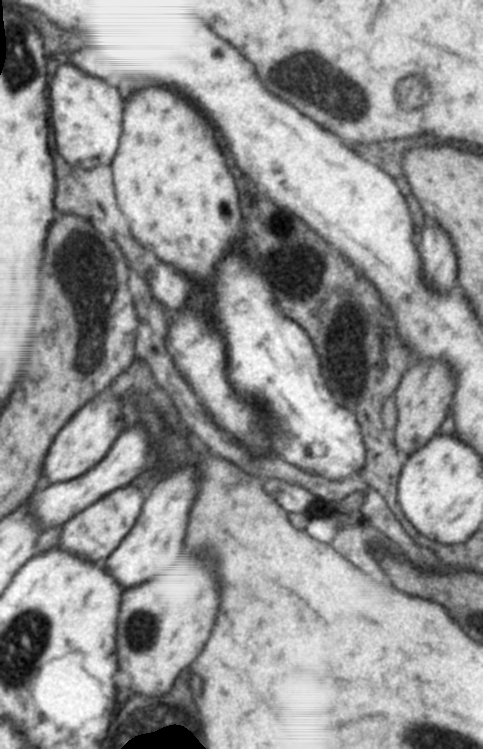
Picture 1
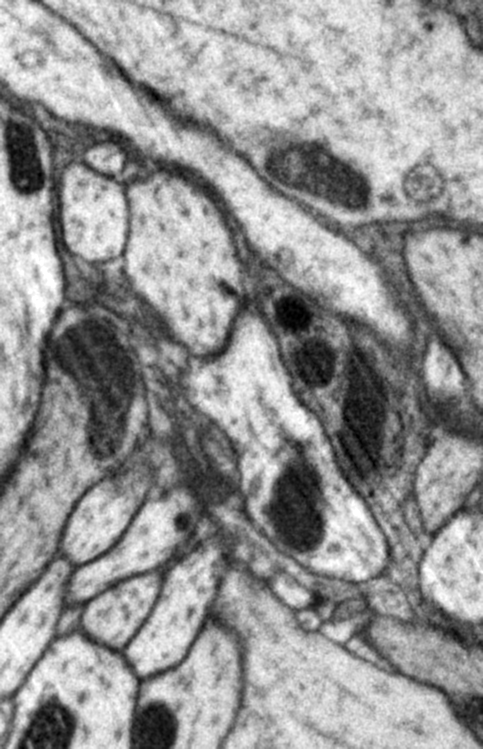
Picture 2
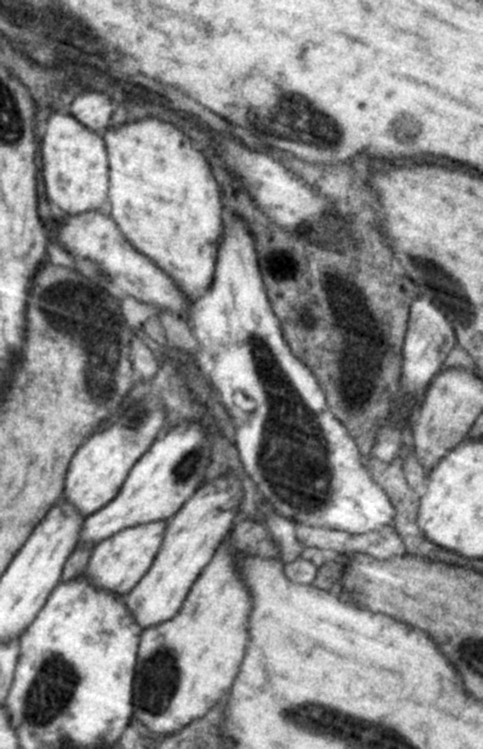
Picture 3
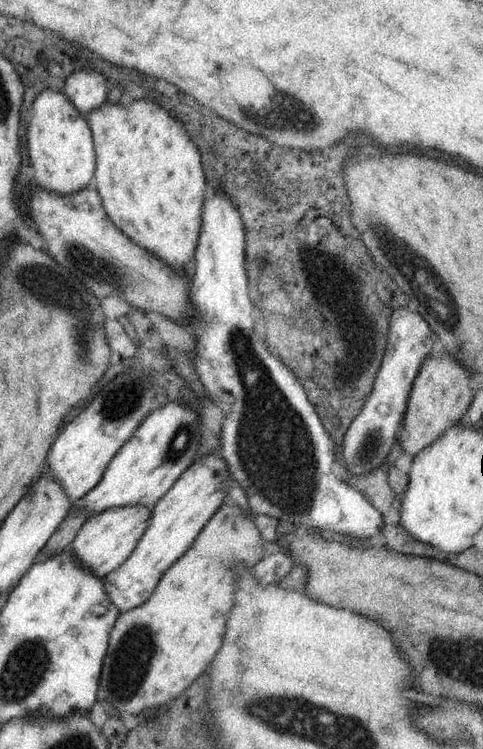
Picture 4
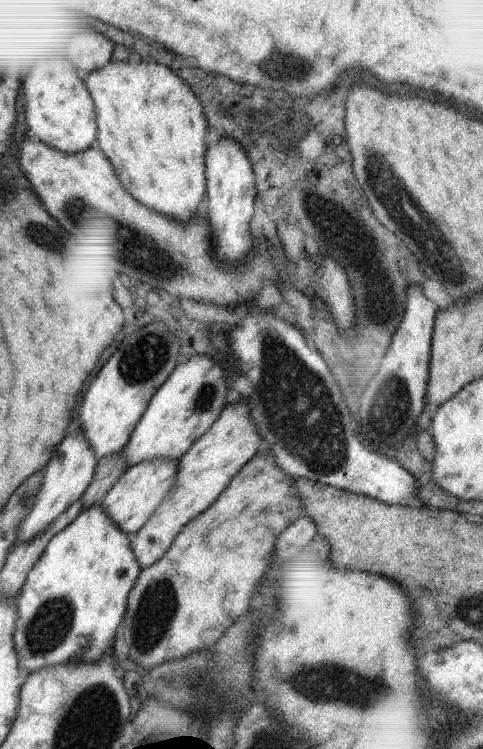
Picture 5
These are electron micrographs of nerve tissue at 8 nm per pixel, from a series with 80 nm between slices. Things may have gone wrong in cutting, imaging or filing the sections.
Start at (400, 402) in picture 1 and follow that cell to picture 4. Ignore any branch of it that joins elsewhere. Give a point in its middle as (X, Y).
(442, 392)

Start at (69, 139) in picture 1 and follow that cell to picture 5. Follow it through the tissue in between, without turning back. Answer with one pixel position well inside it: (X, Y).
(60, 114)

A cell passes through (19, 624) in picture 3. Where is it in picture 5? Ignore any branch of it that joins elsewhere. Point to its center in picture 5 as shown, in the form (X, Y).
(69, 473)

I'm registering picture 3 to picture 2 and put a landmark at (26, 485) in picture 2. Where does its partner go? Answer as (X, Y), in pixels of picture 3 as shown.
(18, 444)

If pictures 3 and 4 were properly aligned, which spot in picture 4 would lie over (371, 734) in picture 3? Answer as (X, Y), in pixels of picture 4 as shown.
(338, 732)

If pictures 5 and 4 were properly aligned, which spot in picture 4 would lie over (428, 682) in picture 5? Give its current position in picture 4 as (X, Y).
(402, 729)

